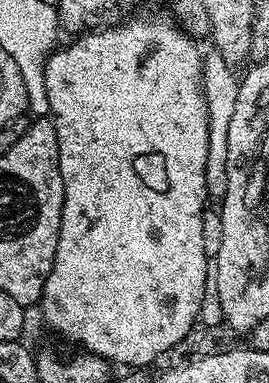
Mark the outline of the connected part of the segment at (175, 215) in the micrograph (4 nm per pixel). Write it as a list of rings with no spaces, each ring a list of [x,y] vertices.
[[[171,16],[165,17],[132,17],[129,21],[121,20],[119,23],[113,23],[107,27],[94,29],[86,33],[81,33],[75,38],[73,45],[57,48],[49,53],[48,60],[44,62],[44,82],[46,83],[46,95],[50,103],[50,119],[56,125],[56,134],[58,135],[58,155],[60,156],[60,170],[62,171],[62,183],[64,184],[64,202],[62,203],[62,223],[60,224],[60,234],[58,235],[58,251],[54,255],[54,267],[50,267],[50,275],[46,279],[46,287],[42,291],[38,302],[38,310],[44,316],[44,321],[56,333],[61,333],[68,341],[73,341],[81,350],[94,353],[117,366],[128,365],[124,367],[144,367],[151,361],[156,361],[160,356],[162,358],[173,349],[180,339],[186,337],[192,327],[197,324],[202,299],[204,298],[204,288],[206,279],[210,274],[210,259],[206,251],[202,251],[202,215],[206,208],[206,202],[209,200],[206,187],[206,157],[207,157],[207,137],[208,137],[208,117],[207,101],[204,98],[204,91],[201,88],[202,72],[202,49],[196,45],[197,42],[184,32],[183,28]]]

